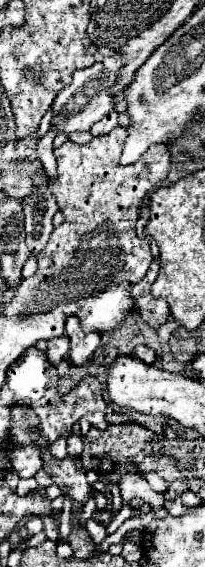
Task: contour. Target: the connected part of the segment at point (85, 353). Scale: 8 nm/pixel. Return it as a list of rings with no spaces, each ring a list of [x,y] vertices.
[[[75,316],[67,318],[67,336],[71,340],[71,362],[75,366],[83,366],[101,344],[101,336],[95,332],[85,334]]]

